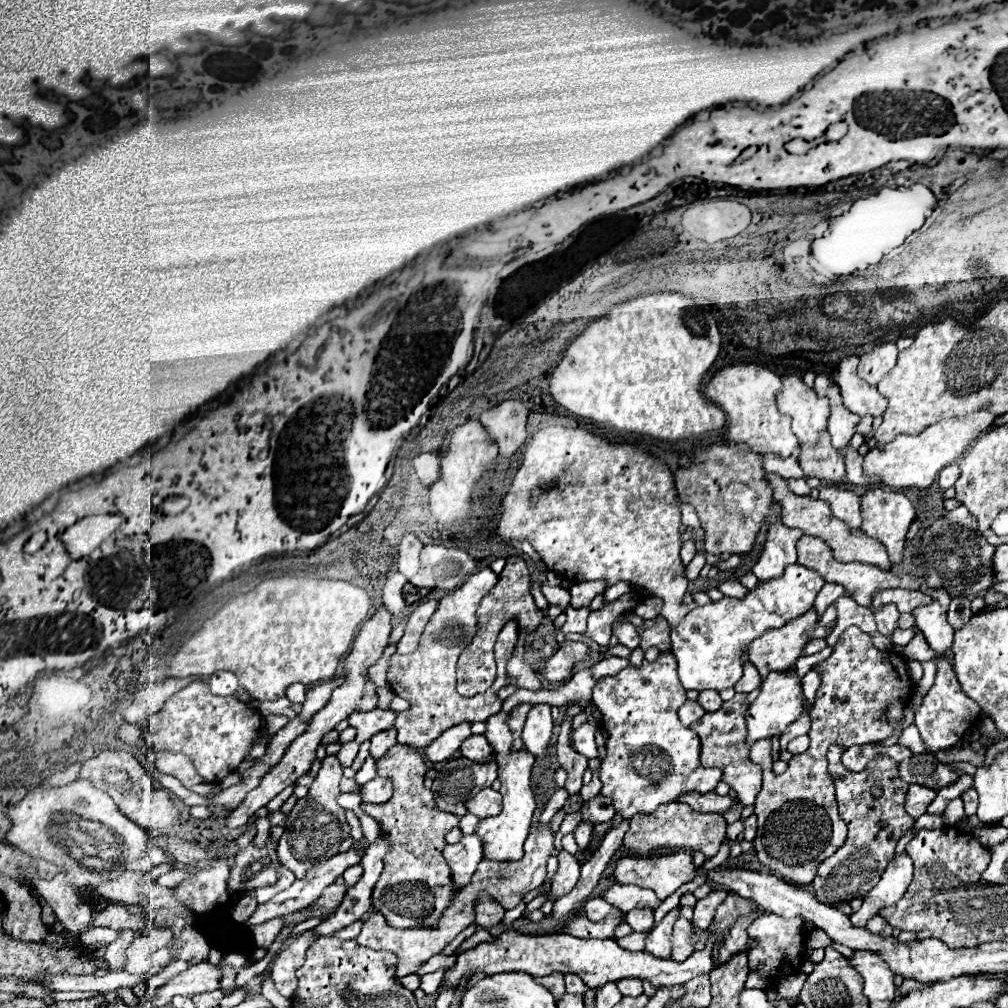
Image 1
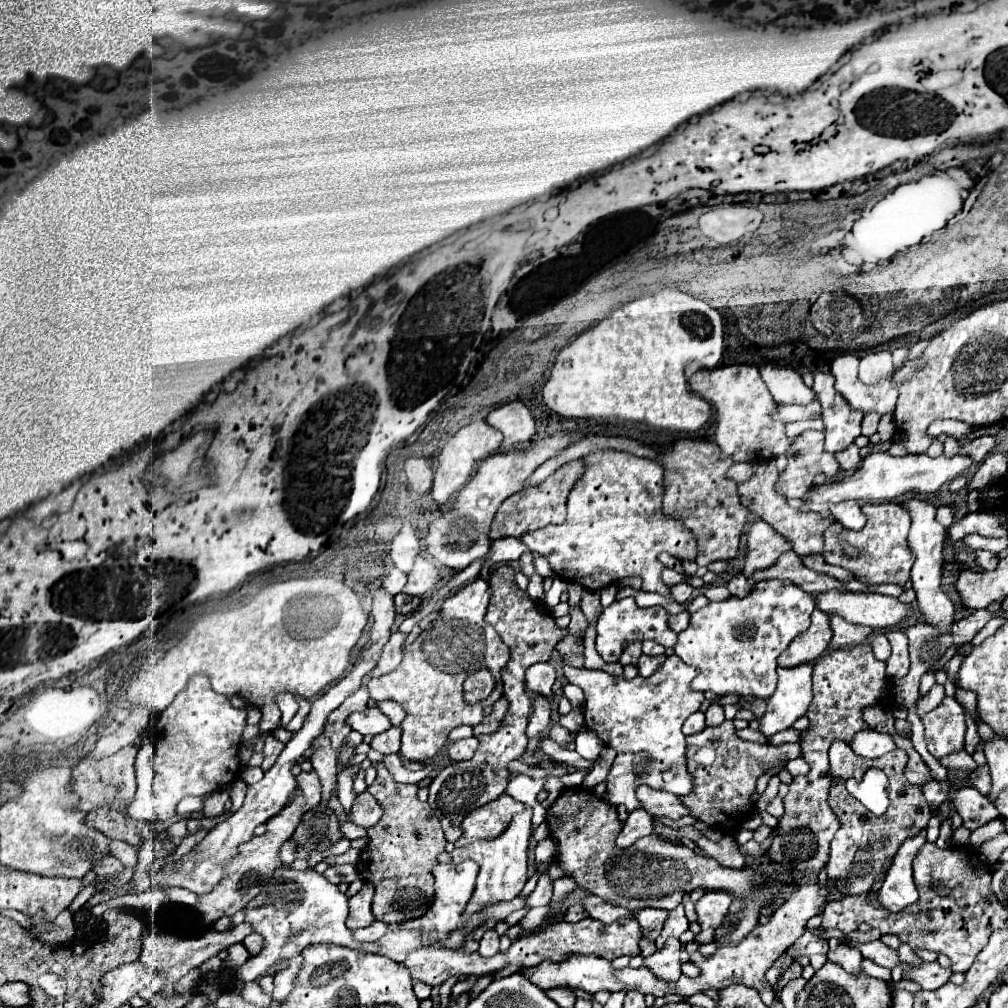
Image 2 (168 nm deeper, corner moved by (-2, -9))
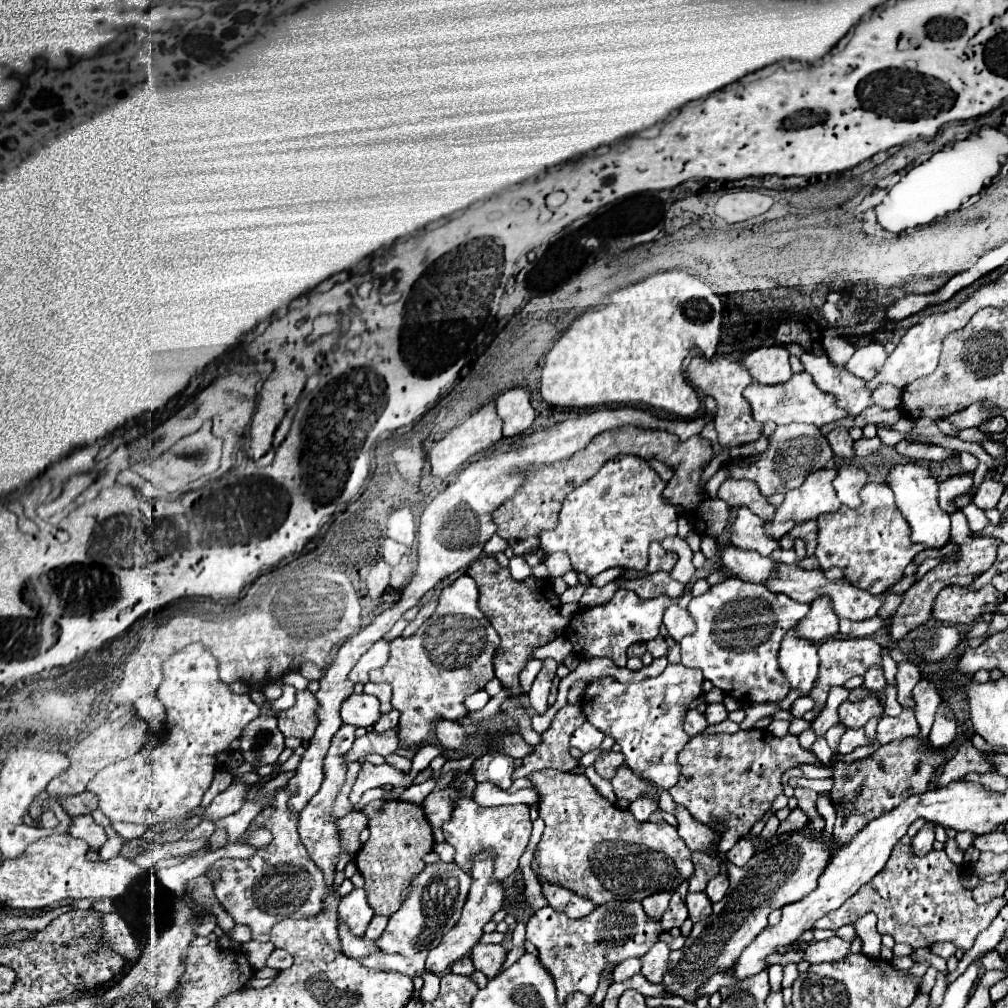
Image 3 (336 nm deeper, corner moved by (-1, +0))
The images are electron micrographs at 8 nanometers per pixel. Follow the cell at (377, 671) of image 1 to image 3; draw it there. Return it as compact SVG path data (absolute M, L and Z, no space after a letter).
M297 691L295 705L285 711L277 711L275 715L279 721L281 733L285 737L297 737L297 739L309 741L317 727L315 709L317 709L315 695L311 691Z

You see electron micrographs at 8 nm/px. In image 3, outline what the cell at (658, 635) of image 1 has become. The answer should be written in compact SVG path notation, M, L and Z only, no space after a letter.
M617 589L611 601L597 607L587 607L585 611L577 611L565 629L565 639L573 645L573 653L581 659L609 657L617 667L625 667L623 661L627 659L629 645L655 639L659 635L663 613L669 605L671 599L667 595L657 599L639 599L633 591Z

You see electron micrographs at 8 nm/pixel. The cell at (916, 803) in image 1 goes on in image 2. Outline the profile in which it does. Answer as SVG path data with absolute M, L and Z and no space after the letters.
M930 780L928 784L922 786L922 794L924 794L930 810L936 810L942 804L942 800L948 796L948 792L950 792L950 782L944 784L938 780Z

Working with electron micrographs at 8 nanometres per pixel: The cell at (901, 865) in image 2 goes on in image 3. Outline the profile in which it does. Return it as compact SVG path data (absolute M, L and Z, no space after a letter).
M925 823L921 827L921 831L917 833L917 837L911 841L911 847L913 847L915 855L925 855L925 853L929 853L929 849L933 849L933 843L935 843L935 825Z

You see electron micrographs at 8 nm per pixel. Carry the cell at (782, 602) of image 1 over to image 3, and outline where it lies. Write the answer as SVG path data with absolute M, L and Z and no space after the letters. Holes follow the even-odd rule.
M733 577L693 597L687 611L697 631L679 643L685 667L701 669L705 679L741 703L779 703L787 697L789 683L781 673L777 653L785 633L807 615L809 605L797 603L787 595L775 595L765 585ZM771 611L775 617L773 631Z

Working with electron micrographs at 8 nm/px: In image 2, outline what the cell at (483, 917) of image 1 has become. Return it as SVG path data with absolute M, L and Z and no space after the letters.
M494 928L486 930L484 936L482 936L482 940L480 940L478 954L482 954L482 956L494 956L494 954L498 952L498 942L500 942L500 940L498 940L496 930L494 930Z

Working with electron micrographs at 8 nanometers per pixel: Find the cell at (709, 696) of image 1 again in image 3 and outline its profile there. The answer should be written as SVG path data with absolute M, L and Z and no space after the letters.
M711 703L711 705L707 705L707 711L705 711L705 717L707 717L707 721L713 725L713 723L721 723L721 721L725 721L727 719L727 709L725 709L725 705L723 703Z

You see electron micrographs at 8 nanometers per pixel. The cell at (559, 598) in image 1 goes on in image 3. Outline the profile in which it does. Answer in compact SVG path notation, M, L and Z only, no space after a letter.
M511 557L507 569L511 571L511 577L515 577L517 581L523 581L525 577L531 575L531 567L527 565L527 561L523 557Z

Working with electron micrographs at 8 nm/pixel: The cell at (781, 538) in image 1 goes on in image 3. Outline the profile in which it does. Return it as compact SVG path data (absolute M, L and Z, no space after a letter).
M741 507L737 511L737 517L731 525L729 539L739 549L757 551L763 557L769 555L771 551L779 549L779 541L775 541L763 533L763 519L757 517L755 513L751 513L747 507Z

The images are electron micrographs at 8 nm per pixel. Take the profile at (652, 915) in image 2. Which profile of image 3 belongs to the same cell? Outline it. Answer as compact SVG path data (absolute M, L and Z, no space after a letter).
M657 893L657 895L645 897L641 903L645 907L645 913L649 913L649 917L659 919L665 913L665 909L667 909L669 899L671 899L671 893Z

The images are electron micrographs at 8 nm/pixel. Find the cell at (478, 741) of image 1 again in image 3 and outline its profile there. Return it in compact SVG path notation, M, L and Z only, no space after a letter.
M437 721L435 737L445 749L459 749L465 745L465 731L455 721Z

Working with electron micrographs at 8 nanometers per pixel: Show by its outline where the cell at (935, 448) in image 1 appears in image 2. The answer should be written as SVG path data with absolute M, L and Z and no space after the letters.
M872 452L866 456L860 464L860 468L844 478L834 478L830 482L824 482L822 486L814 486L804 498L810 500L808 506L802 510L820 512L822 516L830 516L828 504L836 504L842 500L892 500L906 492L936 492L942 484L950 482L952 478L964 474L972 466L972 458L968 454L958 456L928 456L928 454L904 454L904 456L890 456L886 452Z

